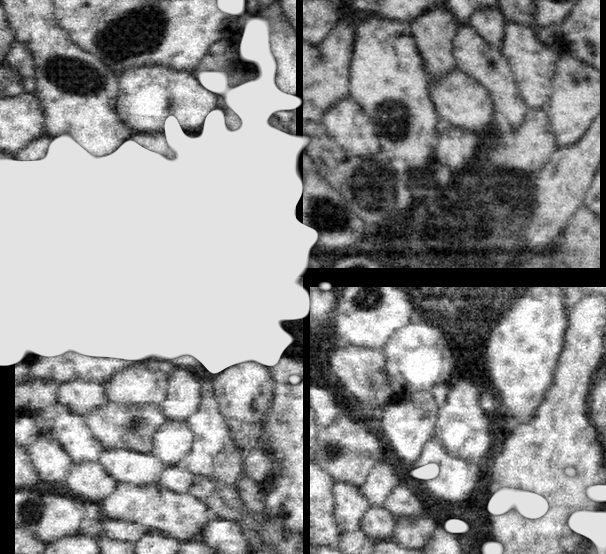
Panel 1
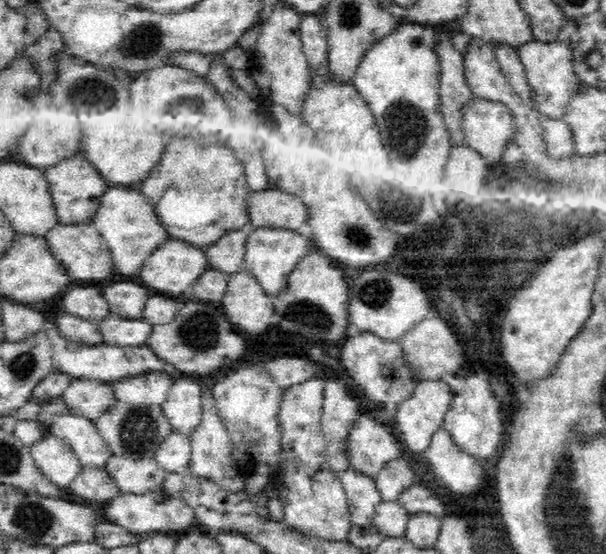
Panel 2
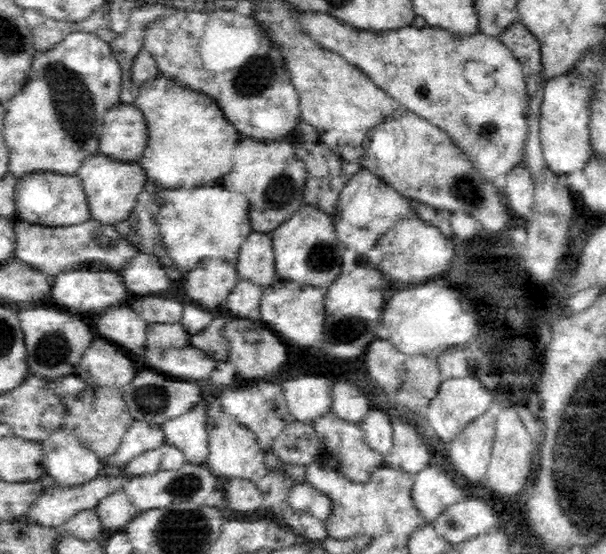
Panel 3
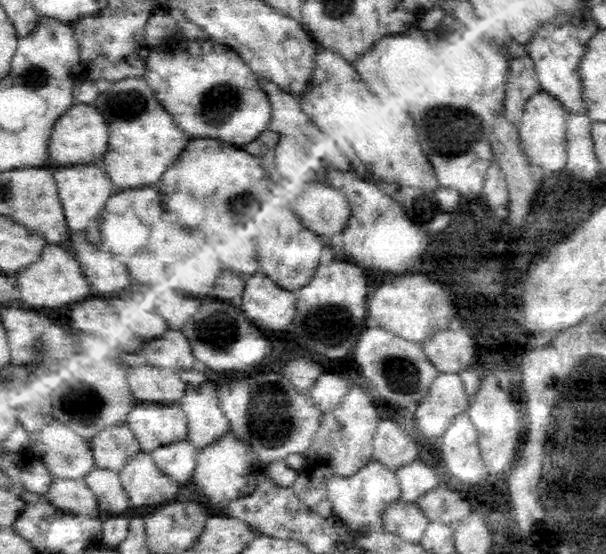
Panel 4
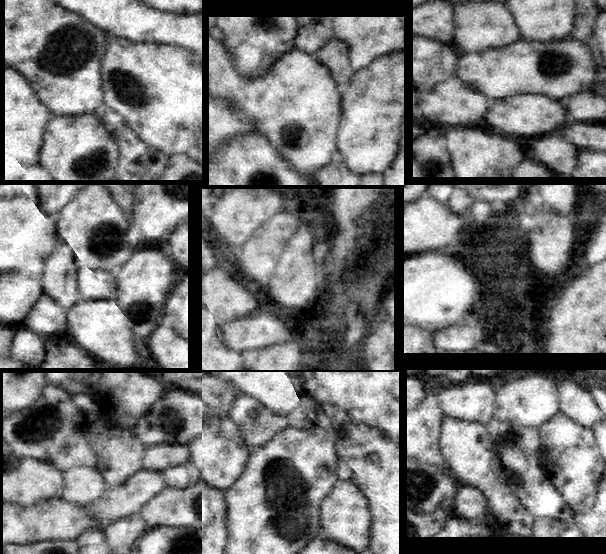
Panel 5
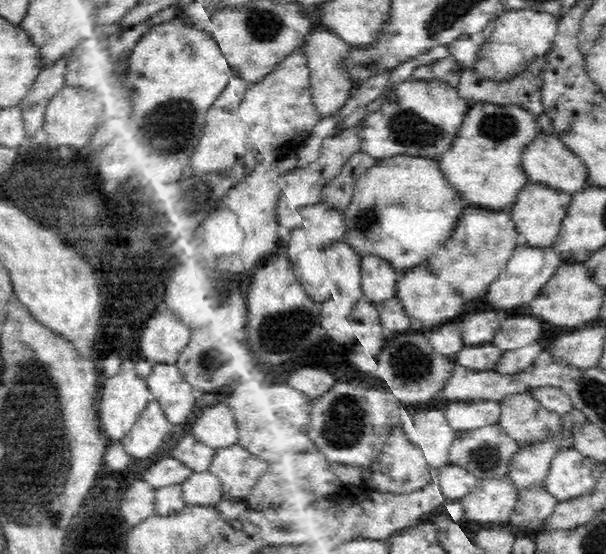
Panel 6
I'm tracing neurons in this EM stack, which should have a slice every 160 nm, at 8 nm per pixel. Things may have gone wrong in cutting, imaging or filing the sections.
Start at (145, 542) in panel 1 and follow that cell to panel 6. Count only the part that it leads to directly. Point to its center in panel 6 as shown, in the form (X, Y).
(459, 540)

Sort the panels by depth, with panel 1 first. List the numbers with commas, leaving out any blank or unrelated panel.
1, 2, 6, 4, 3, 5

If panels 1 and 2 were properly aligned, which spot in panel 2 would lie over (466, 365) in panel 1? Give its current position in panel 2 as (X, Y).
(468, 357)

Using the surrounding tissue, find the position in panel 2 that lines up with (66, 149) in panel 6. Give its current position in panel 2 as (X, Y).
(520, 167)

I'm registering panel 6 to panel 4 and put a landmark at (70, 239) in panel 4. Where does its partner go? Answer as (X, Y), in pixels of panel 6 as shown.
(537, 259)

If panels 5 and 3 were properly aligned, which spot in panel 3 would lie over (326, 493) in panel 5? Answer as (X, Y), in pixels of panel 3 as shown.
(120, 107)

